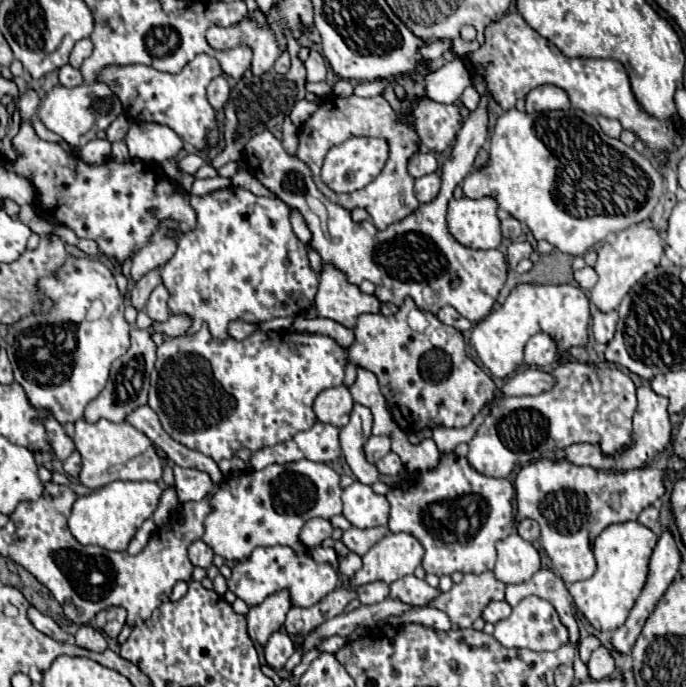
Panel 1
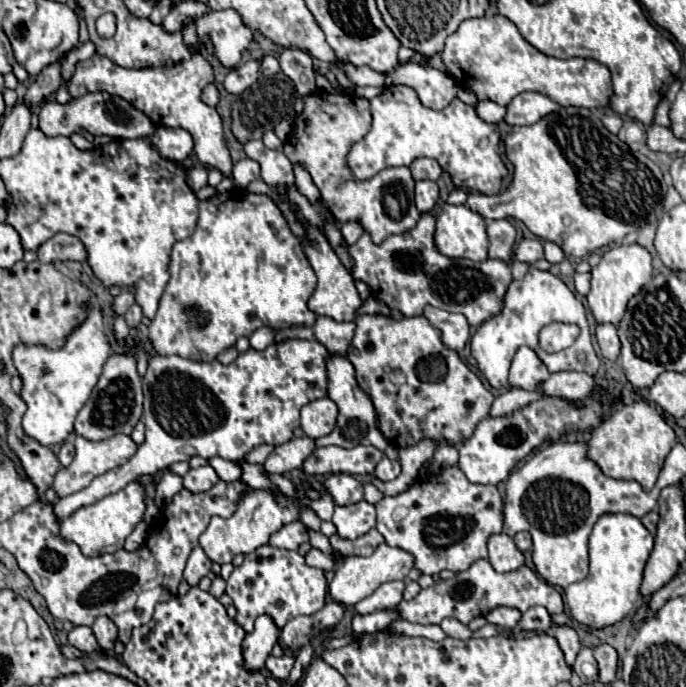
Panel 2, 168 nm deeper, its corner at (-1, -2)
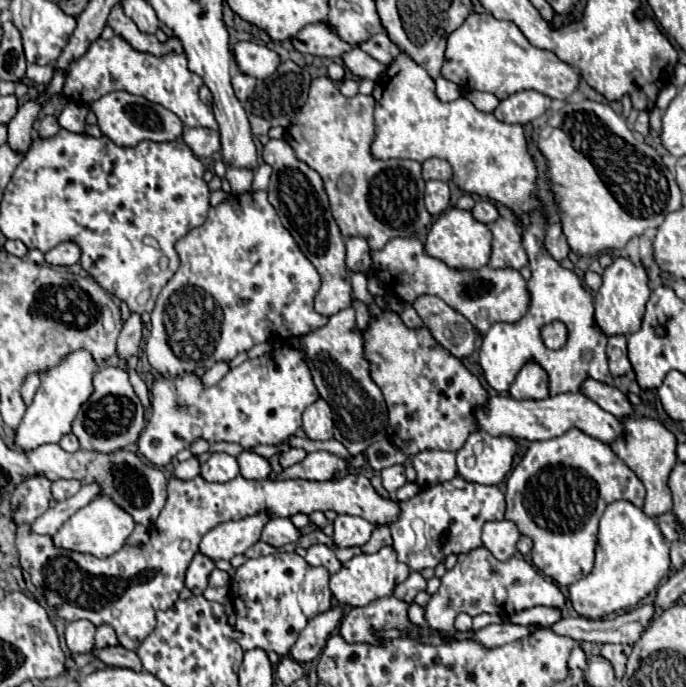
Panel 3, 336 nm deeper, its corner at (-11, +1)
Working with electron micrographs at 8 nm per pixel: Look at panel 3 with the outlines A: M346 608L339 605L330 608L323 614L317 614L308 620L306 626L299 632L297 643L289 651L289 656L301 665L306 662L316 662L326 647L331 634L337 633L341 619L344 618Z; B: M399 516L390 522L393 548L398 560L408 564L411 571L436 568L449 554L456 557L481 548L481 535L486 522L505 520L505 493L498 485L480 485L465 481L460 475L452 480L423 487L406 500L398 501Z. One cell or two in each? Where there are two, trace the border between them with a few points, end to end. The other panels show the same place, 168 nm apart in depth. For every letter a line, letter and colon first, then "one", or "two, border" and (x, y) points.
A: one
B: one

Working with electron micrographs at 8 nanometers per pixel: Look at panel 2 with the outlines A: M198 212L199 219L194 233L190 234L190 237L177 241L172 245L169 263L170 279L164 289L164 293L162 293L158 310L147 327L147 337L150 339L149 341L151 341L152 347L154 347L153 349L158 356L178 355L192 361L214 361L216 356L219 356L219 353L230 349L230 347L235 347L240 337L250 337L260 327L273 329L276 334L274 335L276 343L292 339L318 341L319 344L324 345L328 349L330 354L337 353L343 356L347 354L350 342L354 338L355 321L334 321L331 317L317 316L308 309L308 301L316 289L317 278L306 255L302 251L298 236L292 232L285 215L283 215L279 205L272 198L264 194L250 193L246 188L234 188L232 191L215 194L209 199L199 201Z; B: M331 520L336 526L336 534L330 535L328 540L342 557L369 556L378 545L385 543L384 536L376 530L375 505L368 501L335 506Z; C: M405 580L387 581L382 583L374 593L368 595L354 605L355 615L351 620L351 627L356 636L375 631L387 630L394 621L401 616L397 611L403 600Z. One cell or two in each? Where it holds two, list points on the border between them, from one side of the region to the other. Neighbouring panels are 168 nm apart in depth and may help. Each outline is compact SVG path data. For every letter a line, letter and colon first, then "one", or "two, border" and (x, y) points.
A: two, border (317, 316), (311, 325), (289, 326), (275, 331)
B: two, border (375, 528), (372, 527), (353, 539), (346, 539), (336, 534)
C: two, border (395, 609), (386, 608), (364, 615), (355, 614)

